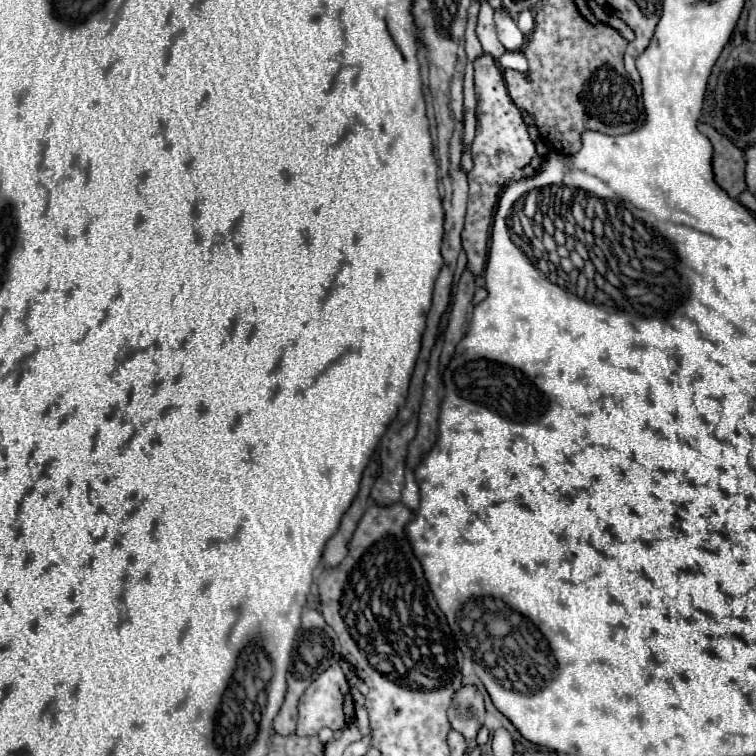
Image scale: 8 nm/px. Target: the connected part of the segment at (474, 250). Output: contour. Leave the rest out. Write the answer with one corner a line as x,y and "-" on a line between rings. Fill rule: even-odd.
481,54
473,62
475,66
475,96
477,96
477,132
471,144
473,170
469,172
469,206
463,230
463,250
467,252
467,270
473,276
481,276
487,260
489,228
493,212
499,200
499,192
511,180
523,180
539,172
543,156
537,154
535,142
527,134
527,124
521,118
519,108
507,92
507,84
501,68
491,54

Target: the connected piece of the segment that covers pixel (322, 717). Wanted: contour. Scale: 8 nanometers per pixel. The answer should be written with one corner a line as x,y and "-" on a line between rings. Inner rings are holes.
331,666
325,670
313,684
305,690
305,694
299,700
299,720
297,720
297,734
299,736
317,736
321,728
329,730
343,730
349,726
349,722
355,716
355,704
349,694
347,678
341,670
341,666

